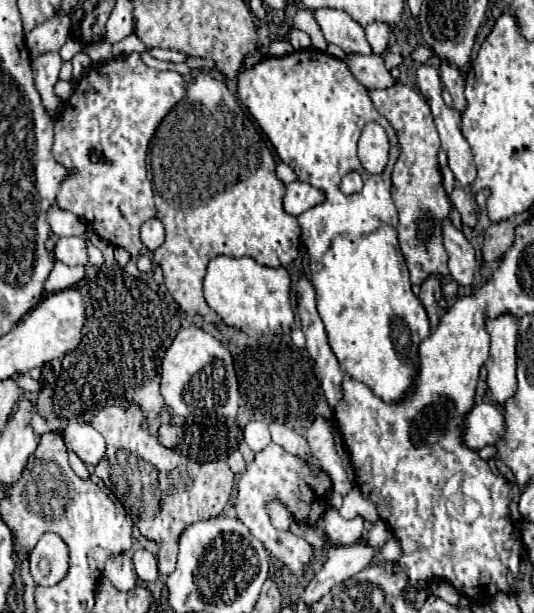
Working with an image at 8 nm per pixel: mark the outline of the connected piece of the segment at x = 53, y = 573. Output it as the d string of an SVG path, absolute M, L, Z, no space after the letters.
M45 533L29 555L31 575L37 585L53 587L69 571L69 549L57 533Z

